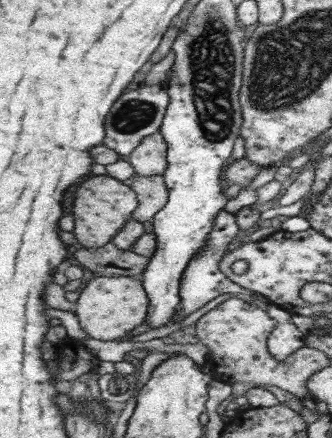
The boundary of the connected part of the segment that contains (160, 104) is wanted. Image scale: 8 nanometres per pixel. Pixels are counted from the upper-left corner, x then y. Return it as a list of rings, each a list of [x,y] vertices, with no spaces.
[[[164,84],[162,86],[144,85],[136,91],[125,93],[122,99],[117,102],[113,114],[108,118],[109,137],[104,144],[121,155],[129,157],[137,150],[142,141],[161,130],[169,103],[170,95],[168,95]]]

